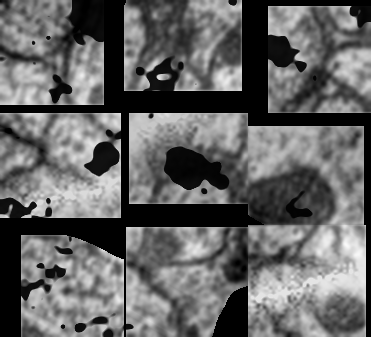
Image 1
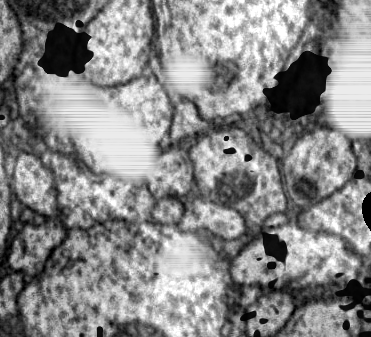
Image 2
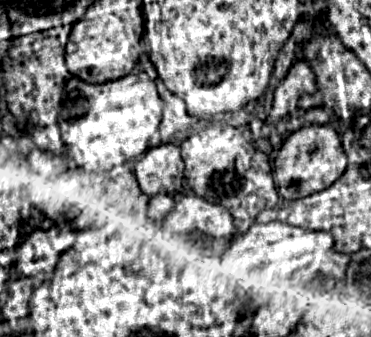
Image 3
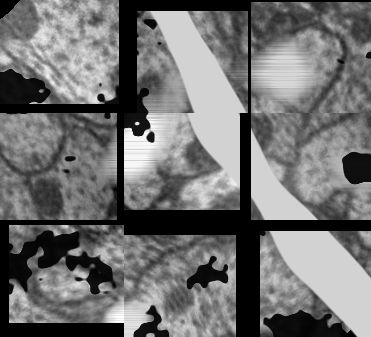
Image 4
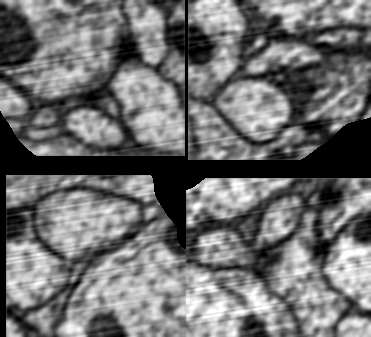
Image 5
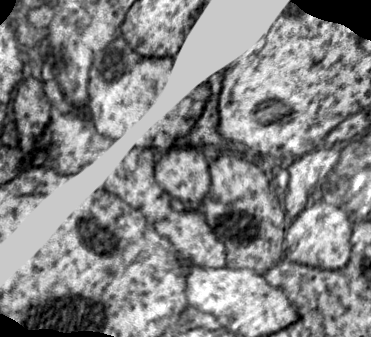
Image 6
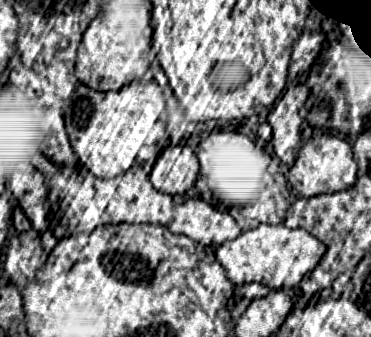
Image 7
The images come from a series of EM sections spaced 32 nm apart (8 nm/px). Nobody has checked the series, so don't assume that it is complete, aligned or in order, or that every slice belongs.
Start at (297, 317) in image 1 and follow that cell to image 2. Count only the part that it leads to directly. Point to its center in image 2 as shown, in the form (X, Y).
(225, 222)

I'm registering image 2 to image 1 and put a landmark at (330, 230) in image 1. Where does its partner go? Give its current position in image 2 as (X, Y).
(188, 104)

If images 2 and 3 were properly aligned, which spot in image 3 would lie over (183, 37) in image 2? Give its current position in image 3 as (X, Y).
(173, 33)

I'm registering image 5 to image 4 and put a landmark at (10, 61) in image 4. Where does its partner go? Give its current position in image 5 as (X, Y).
(146, 218)

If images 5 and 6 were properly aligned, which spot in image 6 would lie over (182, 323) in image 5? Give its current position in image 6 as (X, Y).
(337, 67)

